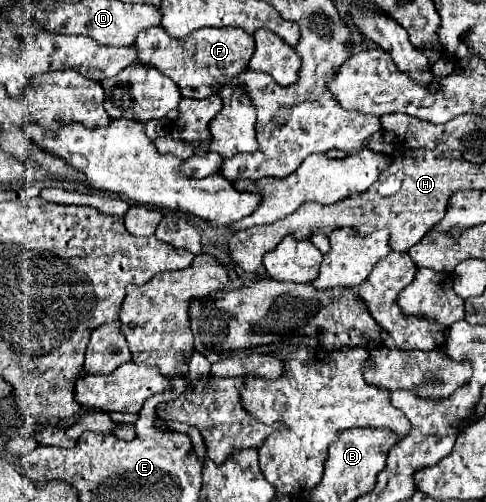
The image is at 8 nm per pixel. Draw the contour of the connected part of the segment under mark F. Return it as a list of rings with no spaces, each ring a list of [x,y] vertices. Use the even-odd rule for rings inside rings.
[[[156,26],[140,32],[134,46],[138,50],[138,62],[154,66],[172,78],[184,98],[208,98],[216,94],[216,82],[246,70],[254,54],[254,38],[242,28],[200,28],[188,38],[176,40],[168,36],[164,28]]]

